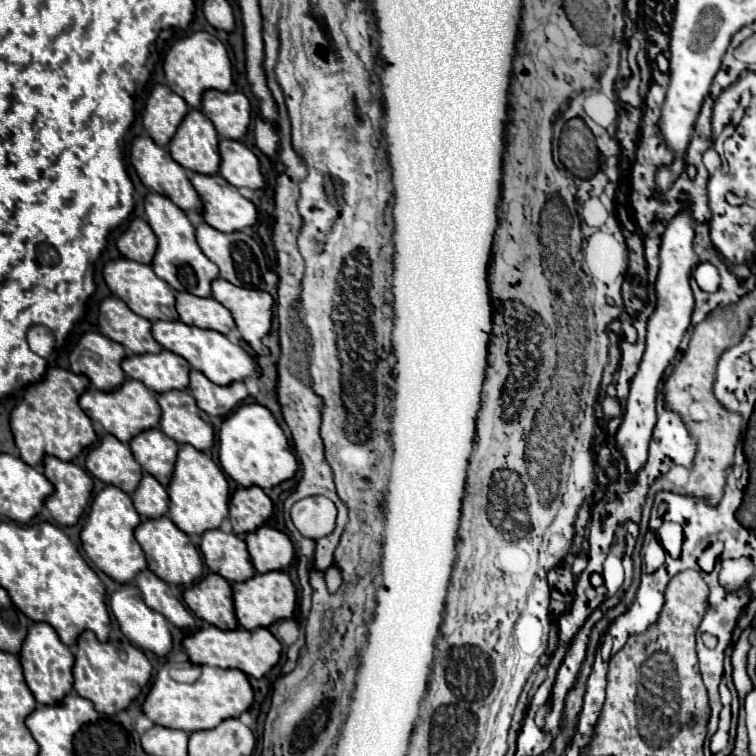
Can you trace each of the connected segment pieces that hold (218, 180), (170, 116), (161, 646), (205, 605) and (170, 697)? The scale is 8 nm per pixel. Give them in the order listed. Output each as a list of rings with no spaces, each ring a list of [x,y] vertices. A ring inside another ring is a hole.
[[[193,173],[191,183],[203,199],[203,219],[213,229],[233,233],[257,223],[255,205],[221,175]]]
[[[155,85],[147,99],[143,127],[159,147],[165,147],[173,139],[187,111],[187,103],[177,93],[173,93],[165,85]]]
[[[125,583],[125,585],[121,585],[111,595],[111,611],[113,611],[115,619],[117,619],[123,635],[133,645],[137,645],[137,647],[141,647],[145,651],[151,651],[151,653],[155,653],[159,657],[163,657],[163,655],[167,655],[171,651],[173,641],[171,641],[171,633],[169,633],[167,619],[161,613],[157,613],[157,611],[153,611],[153,609],[149,609],[145,605],[145,601],[141,597],[141,591],[139,591],[139,587],[135,583]]]
[[[209,573],[199,583],[185,589],[183,599],[187,607],[209,625],[219,629],[237,629],[239,621],[233,611],[233,593],[231,583],[217,573]]]
[[[165,665],[159,669],[151,685],[151,691],[145,697],[143,711],[157,725],[193,733],[199,729],[213,729],[229,717],[239,717],[251,705],[253,705],[253,689],[251,689],[249,677],[243,671],[203,665],[201,677],[195,683],[185,685],[185,683],[173,681],[169,677],[169,665]]]

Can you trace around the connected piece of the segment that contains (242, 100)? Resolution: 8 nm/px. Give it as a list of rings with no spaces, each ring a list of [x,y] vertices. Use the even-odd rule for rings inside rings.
[[[207,91],[203,95],[201,111],[211,119],[219,137],[241,140],[250,125],[250,102],[243,93]]]

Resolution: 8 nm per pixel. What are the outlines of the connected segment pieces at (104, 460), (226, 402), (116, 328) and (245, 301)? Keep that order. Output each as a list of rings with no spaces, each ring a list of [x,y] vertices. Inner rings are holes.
[[[105,435],[105,437],[89,451],[89,455],[87,455],[87,471],[89,471],[93,477],[97,477],[97,479],[101,479],[103,483],[107,483],[107,485],[117,485],[119,489],[125,489],[125,493],[129,493],[129,495],[137,489],[137,485],[139,485],[139,481],[141,481],[141,477],[143,477],[143,469],[141,469],[141,465],[135,461],[129,445],[127,445],[127,443],[121,443],[121,441],[119,441],[117,437],[113,437],[113,435]]]
[[[195,369],[191,371],[189,393],[195,397],[197,405],[207,415],[217,415],[217,417],[229,415],[237,405],[241,405],[249,397],[245,383],[237,381],[227,387],[219,387],[211,383],[201,371],[195,371]]]
[[[107,297],[99,307],[99,331],[125,345],[131,355],[159,353],[163,347],[151,335],[151,321],[133,313],[121,299]]]
[[[215,279],[211,287],[213,297],[233,313],[237,329],[251,349],[257,355],[269,355],[269,349],[261,341],[271,331],[273,297],[265,291],[235,287],[225,279]]]

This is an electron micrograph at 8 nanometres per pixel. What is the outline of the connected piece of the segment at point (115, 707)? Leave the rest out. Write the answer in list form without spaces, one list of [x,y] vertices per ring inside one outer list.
[[[85,631],[75,645],[75,667],[73,667],[73,689],[89,699],[99,713],[115,715],[125,711],[141,693],[151,679],[151,663],[145,653],[127,641],[101,643],[95,633]]]

